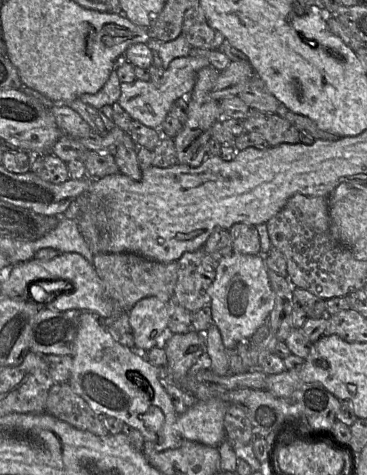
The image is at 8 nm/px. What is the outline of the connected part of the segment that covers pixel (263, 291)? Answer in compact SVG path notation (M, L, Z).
M233 252L218 261L216 275L210 286L210 296L213 324L219 329L224 346L234 349L239 343L248 342L267 321L274 303L264 255Z

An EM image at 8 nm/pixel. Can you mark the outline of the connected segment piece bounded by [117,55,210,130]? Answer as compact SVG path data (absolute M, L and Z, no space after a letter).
M188 55L175 58L164 70L158 84L154 84L150 80L142 81L137 79L131 83L121 83L121 94L117 103L132 119L150 128L160 130L173 103L180 98L189 96L194 88L197 72L208 65L210 65L210 62L204 57Z

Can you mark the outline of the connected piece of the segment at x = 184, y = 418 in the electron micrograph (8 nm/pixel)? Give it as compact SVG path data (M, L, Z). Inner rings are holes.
M197 400L178 416L177 433L184 440L218 448L227 438L224 418L229 405L222 400Z

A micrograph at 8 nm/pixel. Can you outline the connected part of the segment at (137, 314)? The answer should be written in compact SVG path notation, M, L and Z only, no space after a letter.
M155 296L139 300L128 312L135 348L146 353L155 346L164 348L170 319L170 303Z

